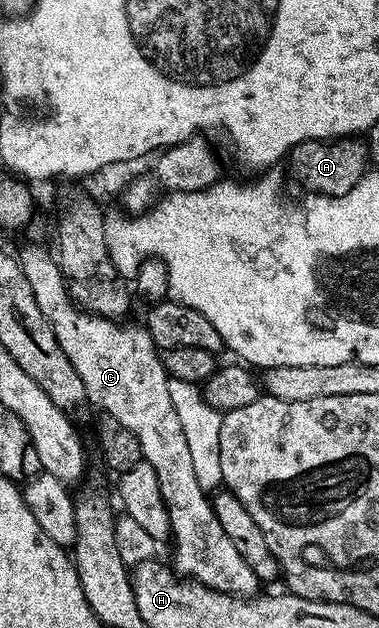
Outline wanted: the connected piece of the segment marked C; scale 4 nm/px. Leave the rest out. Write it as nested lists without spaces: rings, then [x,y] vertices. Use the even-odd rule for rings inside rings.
[[[32,245],[24,254],[19,254],[20,266],[24,268],[26,280],[34,290],[34,300],[38,303],[42,315],[46,315],[50,327],[54,327],[58,347],[66,351],[66,359],[74,363],[74,371],[78,371],[78,375],[81,376],[88,392],[88,401],[96,404],[101,409],[101,414],[118,419],[122,427],[127,427],[129,431],[134,431],[134,435],[138,435],[144,460],[150,463],[150,467],[154,467],[158,475],[160,494],[168,512],[168,522],[172,528],[170,541],[171,544],[176,544],[175,572],[200,585],[217,589],[219,593],[235,593],[237,597],[253,596],[261,588],[262,583],[254,575],[254,571],[246,567],[246,559],[238,555],[238,550],[234,548],[234,543],[230,543],[226,531],[222,531],[222,523],[218,523],[218,515],[212,510],[209,494],[200,486],[198,478],[194,475],[186,434],[182,431],[182,422],[174,412],[174,403],[170,403],[169,376],[164,370],[161,350],[156,348],[152,336],[143,324],[124,325],[128,323],[111,317],[98,317],[79,308],[68,293],[68,282],[64,280],[59,260],[49,250],[48,253],[40,245]]]

